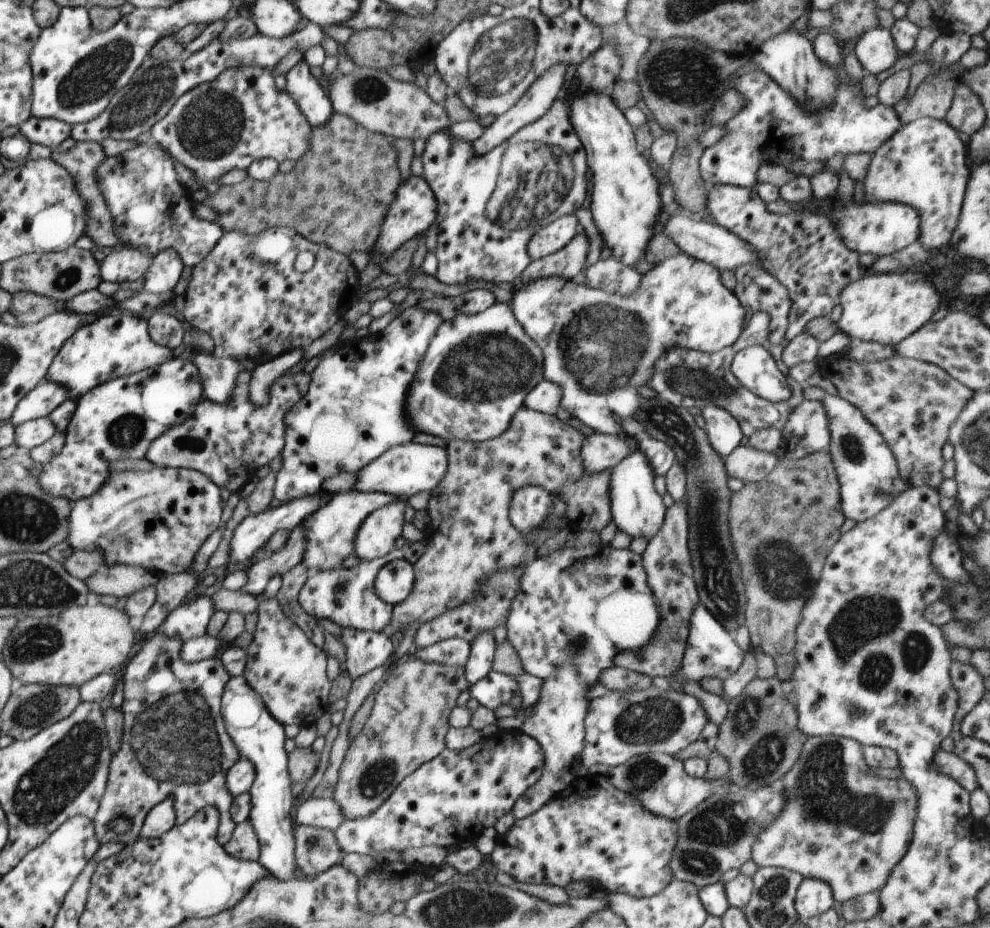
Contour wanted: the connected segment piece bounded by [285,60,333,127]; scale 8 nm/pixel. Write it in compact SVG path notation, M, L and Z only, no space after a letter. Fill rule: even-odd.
M302 60L287 72L285 89L297 102L302 114L312 127L324 126L331 122L333 107L329 96L323 93L322 86L314 77L308 64Z

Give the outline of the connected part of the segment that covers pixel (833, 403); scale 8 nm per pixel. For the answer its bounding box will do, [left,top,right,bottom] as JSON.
[822,394,910,523]

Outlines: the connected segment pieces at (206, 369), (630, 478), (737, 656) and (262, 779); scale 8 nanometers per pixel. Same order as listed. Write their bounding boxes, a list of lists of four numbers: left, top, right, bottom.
[[191,354,241,402],[609,448,667,540],[669,604,745,684],[221,675,302,881]]

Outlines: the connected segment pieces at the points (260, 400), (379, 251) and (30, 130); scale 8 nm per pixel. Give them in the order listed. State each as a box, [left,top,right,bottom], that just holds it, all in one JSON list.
[[250,348,309,406],[368,175,437,268],[19,118,72,149]]

